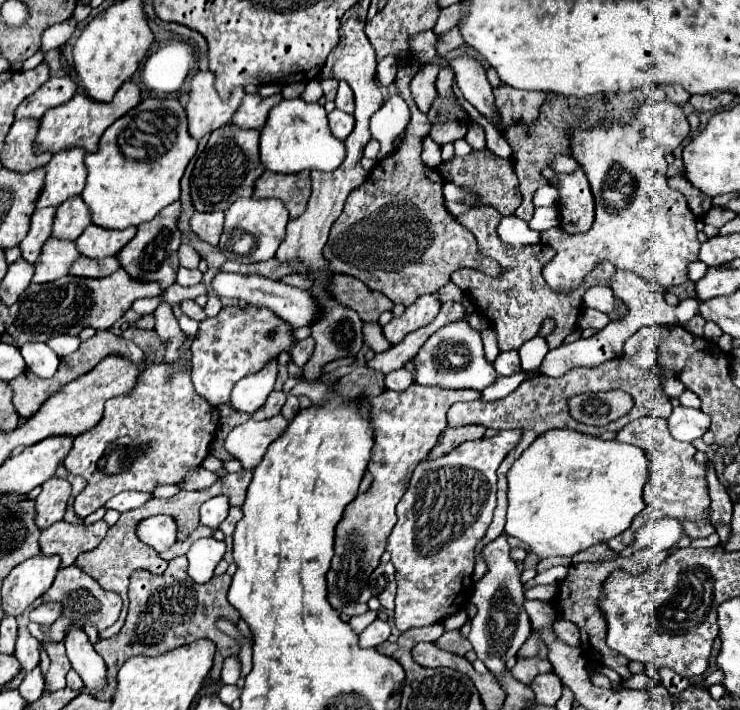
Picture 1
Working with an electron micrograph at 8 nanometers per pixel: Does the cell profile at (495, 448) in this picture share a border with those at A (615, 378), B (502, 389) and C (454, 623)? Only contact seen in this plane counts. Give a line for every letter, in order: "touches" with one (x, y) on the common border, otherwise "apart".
A: touches (486, 531)
B: apart
C: touches (453, 614)

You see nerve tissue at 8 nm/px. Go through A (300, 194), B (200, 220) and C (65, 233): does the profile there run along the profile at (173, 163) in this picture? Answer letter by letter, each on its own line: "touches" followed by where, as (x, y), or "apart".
A: apart
B: apart
C: touches (86, 207)

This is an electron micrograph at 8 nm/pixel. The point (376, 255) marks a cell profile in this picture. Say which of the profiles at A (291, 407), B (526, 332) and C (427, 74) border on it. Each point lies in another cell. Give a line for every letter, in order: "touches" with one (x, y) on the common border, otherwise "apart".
A: apart
B: touches (480, 252)
C: touches (411, 96)

